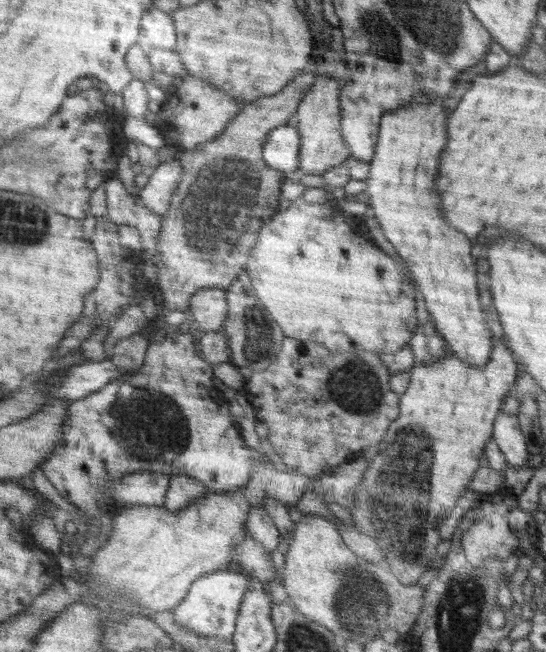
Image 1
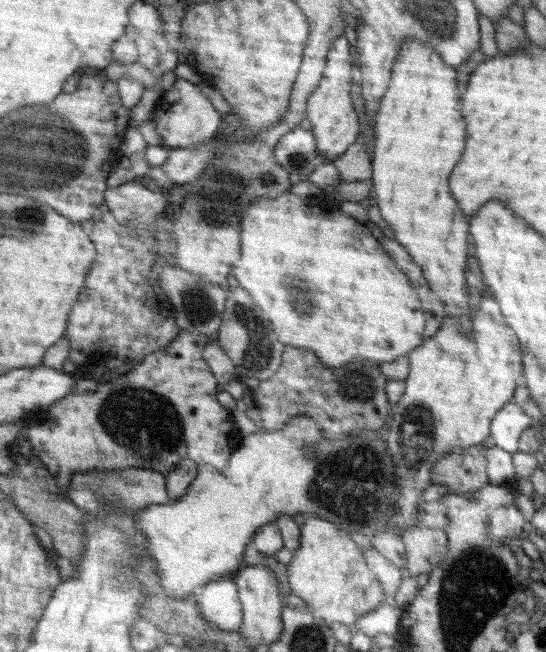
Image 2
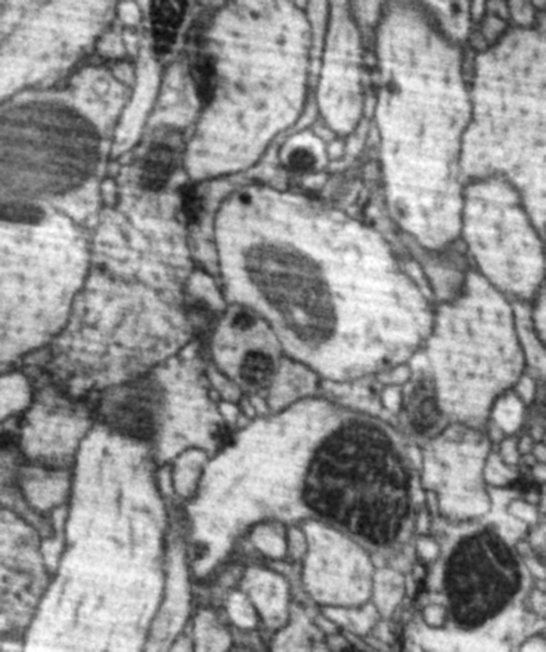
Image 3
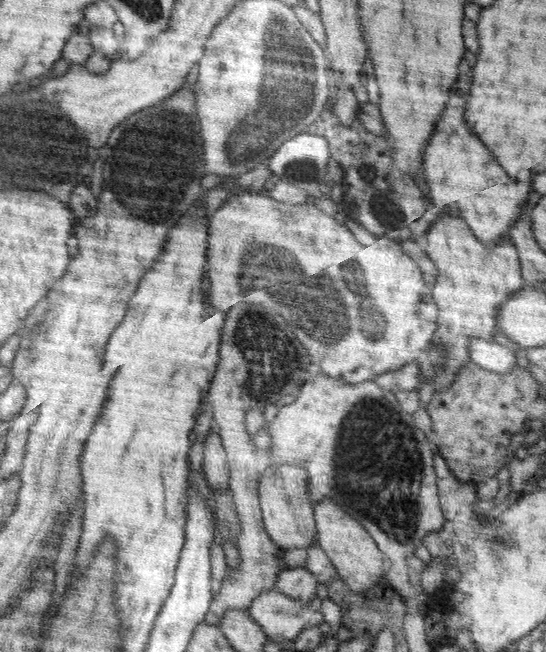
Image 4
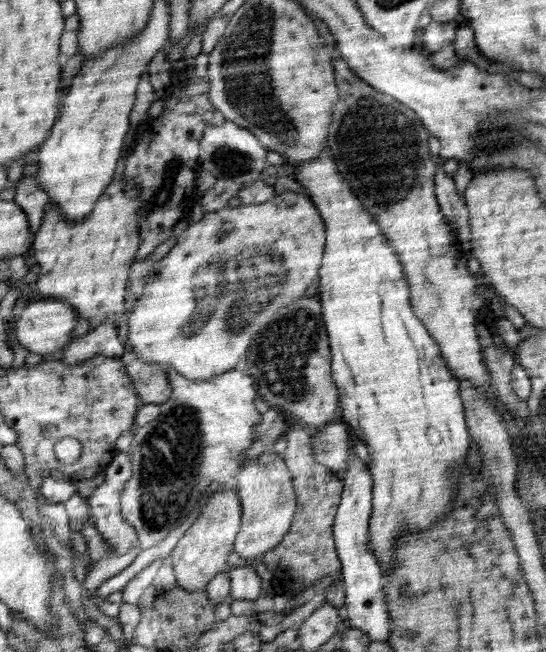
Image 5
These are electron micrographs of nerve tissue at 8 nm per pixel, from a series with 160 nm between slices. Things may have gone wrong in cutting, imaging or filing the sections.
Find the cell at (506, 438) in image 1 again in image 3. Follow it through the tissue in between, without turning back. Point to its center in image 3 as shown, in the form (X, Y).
(509, 413)

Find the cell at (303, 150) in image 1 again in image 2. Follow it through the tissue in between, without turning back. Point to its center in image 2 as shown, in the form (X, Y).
(335, 125)

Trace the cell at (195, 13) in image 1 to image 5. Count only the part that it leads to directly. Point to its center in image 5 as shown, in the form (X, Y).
(269, 74)

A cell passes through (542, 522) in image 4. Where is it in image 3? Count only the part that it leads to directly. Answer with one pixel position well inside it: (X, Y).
(480, 579)

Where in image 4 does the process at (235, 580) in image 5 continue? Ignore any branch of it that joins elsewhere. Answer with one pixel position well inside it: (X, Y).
(297, 584)

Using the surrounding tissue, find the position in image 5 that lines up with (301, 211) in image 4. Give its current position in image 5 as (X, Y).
(235, 206)

